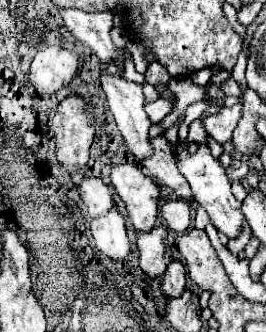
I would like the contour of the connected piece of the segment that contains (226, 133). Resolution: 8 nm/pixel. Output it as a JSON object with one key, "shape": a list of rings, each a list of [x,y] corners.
{"shape":[[[234,104],[234,106],[224,106],[218,114],[208,116],[204,120],[204,128],[206,132],[220,144],[228,142],[232,138],[234,128],[238,126],[238,120],[242,116],[242,106]]]}

